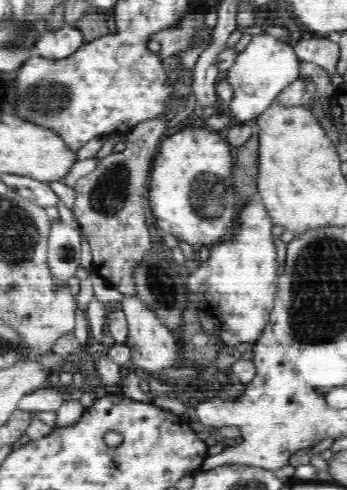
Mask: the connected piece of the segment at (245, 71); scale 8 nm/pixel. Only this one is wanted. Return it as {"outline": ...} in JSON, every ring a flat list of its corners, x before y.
{"outline":[[269,34,254,35,245,50,239,53,235,64,223,77,234,89,230,103,231,113,238,123,259,117,290,83,299,80,300,60,291,43,273,38]]}

